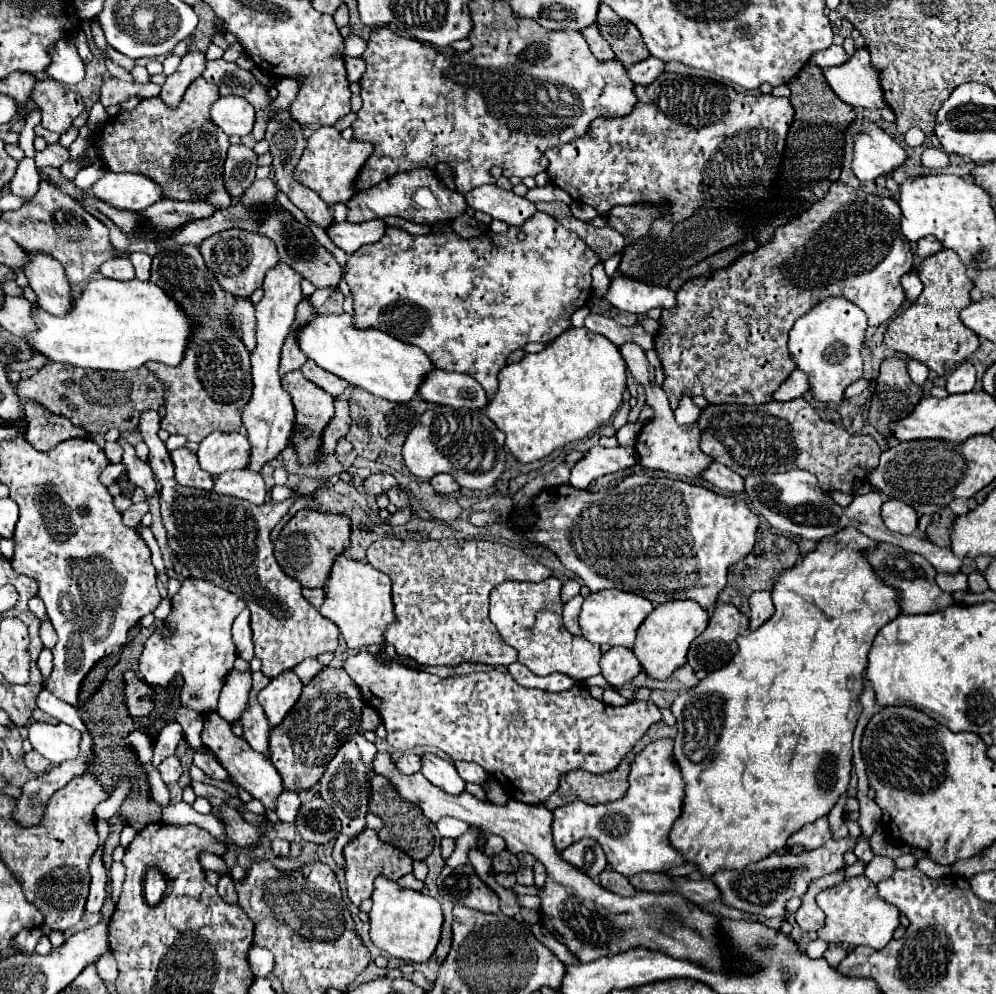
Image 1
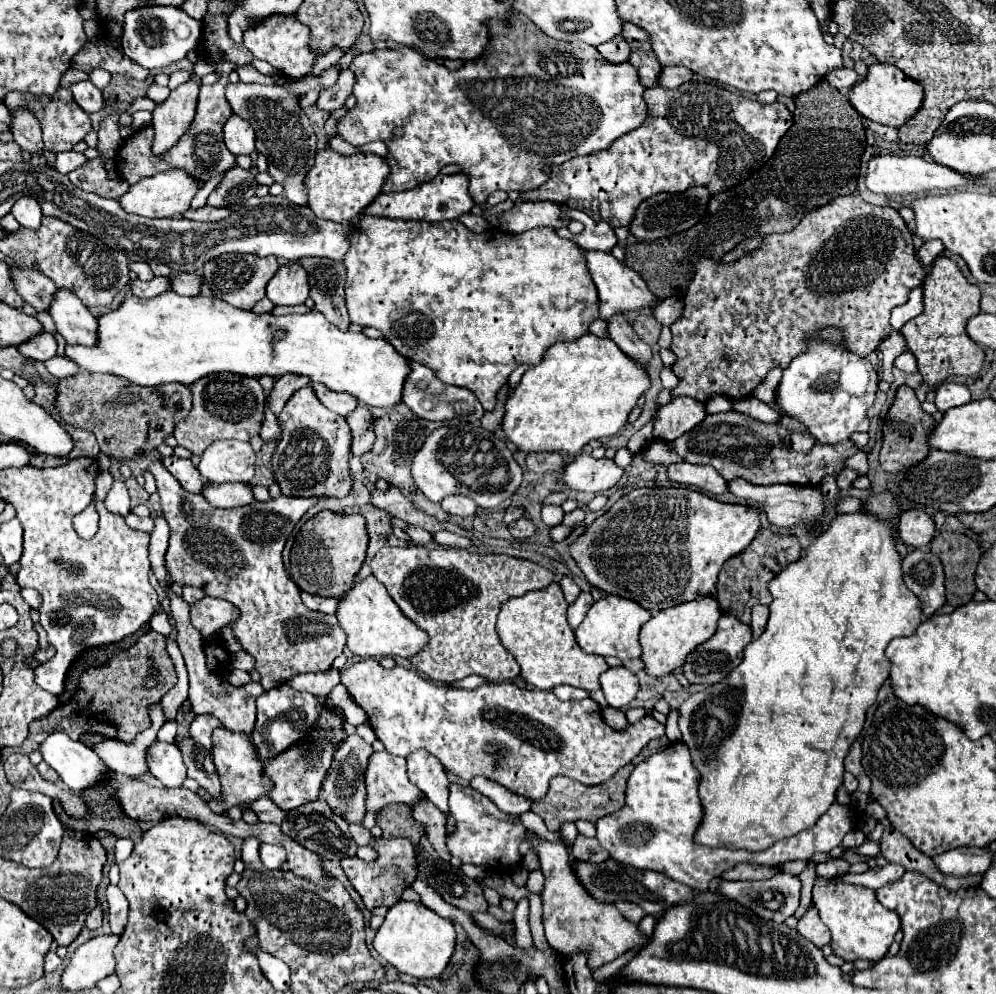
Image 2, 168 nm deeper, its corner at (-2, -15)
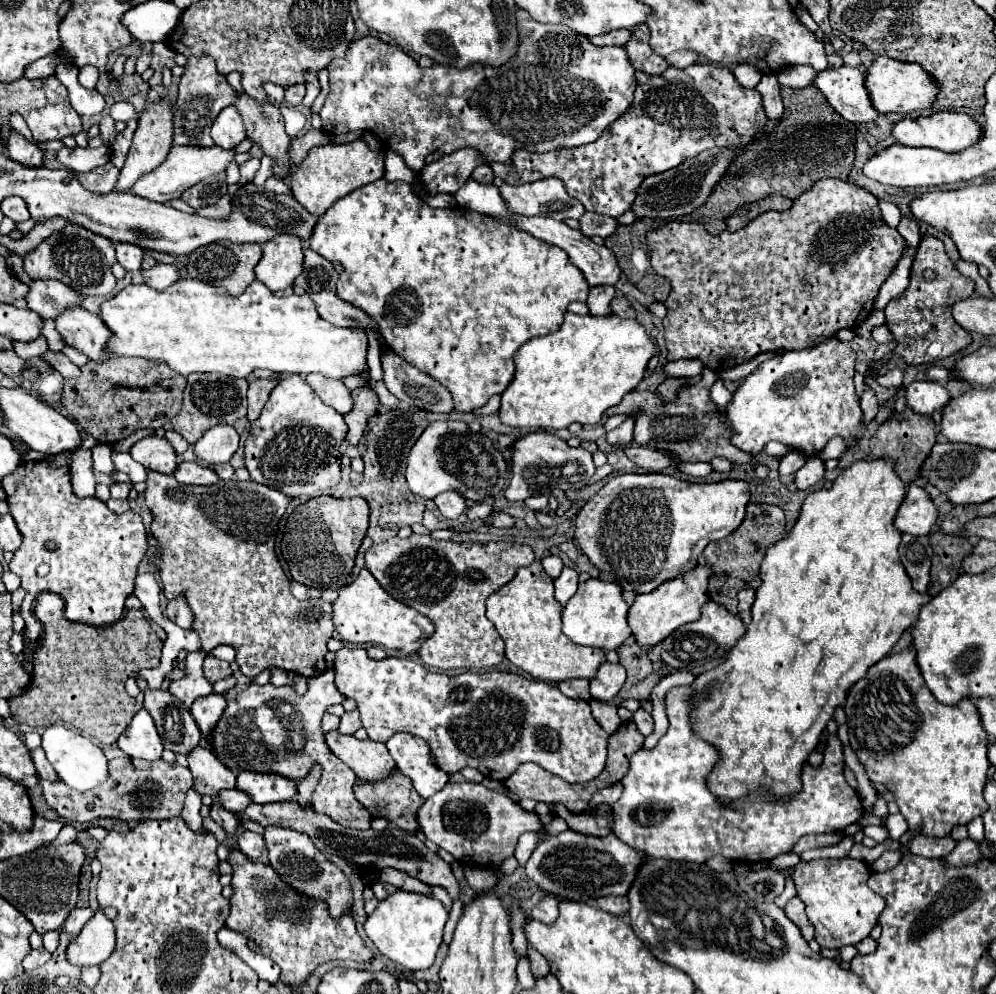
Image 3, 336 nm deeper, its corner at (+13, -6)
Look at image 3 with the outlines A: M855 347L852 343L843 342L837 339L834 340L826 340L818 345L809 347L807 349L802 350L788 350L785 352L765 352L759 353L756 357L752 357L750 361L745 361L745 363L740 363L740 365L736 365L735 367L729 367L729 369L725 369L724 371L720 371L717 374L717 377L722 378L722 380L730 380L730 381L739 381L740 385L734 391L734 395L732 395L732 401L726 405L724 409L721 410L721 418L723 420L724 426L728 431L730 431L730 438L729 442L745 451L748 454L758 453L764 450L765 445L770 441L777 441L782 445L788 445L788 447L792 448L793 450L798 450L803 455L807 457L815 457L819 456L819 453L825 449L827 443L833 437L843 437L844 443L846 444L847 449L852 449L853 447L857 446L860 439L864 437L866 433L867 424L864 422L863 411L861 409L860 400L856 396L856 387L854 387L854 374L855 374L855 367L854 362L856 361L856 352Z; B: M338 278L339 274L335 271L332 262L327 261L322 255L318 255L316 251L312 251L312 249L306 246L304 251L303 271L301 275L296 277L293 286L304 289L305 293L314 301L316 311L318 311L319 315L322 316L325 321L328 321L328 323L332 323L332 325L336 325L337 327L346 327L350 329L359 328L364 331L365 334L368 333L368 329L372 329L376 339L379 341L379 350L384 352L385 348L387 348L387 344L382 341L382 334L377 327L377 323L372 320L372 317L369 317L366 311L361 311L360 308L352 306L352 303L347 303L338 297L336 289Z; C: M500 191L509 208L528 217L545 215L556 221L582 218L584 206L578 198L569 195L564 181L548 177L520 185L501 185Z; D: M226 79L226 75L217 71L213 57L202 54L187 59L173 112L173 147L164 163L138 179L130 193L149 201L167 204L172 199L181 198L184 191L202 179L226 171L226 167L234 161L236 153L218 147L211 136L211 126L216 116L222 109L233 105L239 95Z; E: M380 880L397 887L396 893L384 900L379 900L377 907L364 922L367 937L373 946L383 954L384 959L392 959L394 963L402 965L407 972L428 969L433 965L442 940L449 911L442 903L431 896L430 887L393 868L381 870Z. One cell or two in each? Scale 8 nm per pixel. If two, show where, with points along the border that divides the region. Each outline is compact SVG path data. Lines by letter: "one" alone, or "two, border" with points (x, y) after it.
A: two, border (776, 353), (760, 362), (739, 381)
B: one
C: one
D: two, border (173, 144), (194, 145), (214, 145)
E: two, border (397, 890), (419, 892), (430, 896)

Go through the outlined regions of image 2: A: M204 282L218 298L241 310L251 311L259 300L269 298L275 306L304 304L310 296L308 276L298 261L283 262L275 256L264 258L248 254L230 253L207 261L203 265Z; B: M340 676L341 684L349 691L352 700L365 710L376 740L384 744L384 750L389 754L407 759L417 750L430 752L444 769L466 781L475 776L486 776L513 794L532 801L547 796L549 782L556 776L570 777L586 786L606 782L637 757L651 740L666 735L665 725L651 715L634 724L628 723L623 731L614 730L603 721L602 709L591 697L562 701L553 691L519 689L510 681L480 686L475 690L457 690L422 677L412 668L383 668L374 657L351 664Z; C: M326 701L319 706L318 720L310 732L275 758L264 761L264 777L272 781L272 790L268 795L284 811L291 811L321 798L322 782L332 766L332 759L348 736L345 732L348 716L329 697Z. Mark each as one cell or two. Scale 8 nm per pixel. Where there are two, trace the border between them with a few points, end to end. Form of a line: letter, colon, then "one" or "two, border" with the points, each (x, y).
A: two, border (281, 261), (266, 284), (266, 295)
B: one
C: one

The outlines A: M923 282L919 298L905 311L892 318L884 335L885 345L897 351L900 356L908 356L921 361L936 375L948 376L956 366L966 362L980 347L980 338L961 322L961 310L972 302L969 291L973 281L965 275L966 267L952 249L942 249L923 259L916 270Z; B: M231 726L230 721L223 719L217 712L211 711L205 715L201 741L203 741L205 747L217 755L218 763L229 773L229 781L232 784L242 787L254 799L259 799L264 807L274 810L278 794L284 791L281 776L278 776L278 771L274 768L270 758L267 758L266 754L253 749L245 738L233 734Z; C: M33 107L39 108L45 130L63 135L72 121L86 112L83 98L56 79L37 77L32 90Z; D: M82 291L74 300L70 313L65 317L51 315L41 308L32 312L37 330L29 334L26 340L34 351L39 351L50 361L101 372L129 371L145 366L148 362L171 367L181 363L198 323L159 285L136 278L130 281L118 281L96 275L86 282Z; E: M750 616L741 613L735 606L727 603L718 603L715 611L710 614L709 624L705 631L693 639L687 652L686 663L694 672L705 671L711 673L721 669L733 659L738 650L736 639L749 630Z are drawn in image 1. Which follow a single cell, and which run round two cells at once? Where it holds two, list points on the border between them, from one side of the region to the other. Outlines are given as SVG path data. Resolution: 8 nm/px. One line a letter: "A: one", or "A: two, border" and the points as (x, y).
A: one
B: one
C: one
D: one
E: one

